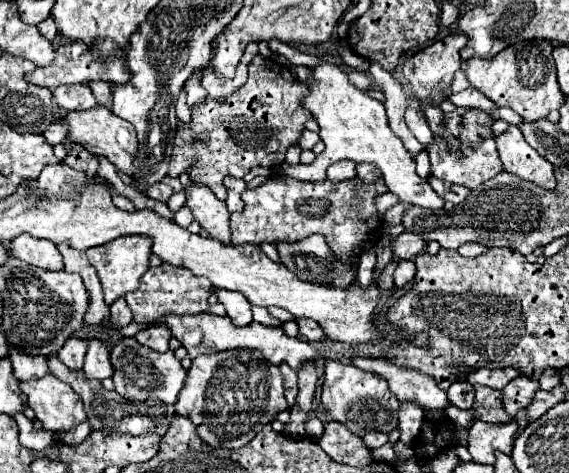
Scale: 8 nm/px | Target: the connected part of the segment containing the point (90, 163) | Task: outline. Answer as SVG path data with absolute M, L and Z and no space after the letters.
M65 142L65 148L69 150L69 156L63 160L67 166L73 166L75 170L81 170L81 172L85 172L89 178L95 178L95 174L97 174L97 158L89 152L89 150L85 150L83 146L77 146L77 144L73 144L73 142Z

